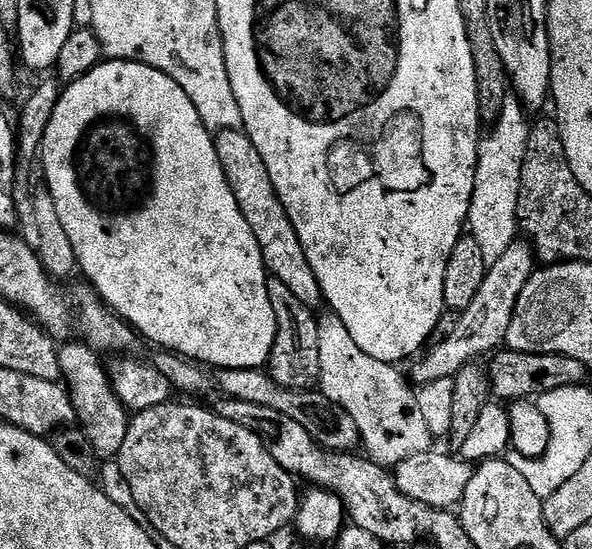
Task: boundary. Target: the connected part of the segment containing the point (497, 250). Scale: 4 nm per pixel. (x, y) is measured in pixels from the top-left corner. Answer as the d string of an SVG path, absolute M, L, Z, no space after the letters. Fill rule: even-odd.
M500 140L493 145L482 144L479 148L479 158L476 161L475 192L472 194L472 205L468 213L468 230L471 236L482 247L486 268L493 267L499 257L517 241L520 234L517 220L517 200L519 193L515 190L516 174L512 166L510 146L502 146ZM504 168L504 174L502 174Z

